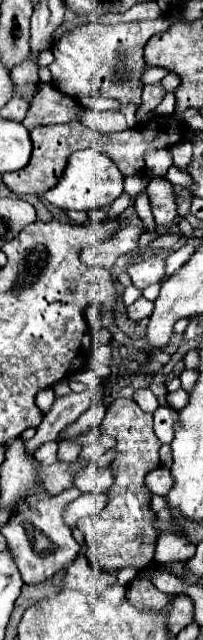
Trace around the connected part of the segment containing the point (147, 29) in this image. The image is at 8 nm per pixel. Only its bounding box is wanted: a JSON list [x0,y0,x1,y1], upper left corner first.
[51,16,171,108]

